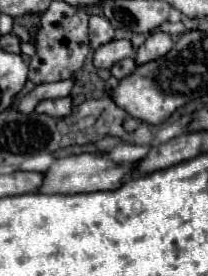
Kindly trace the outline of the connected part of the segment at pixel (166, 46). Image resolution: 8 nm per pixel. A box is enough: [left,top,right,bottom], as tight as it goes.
[137,31,173,65]

